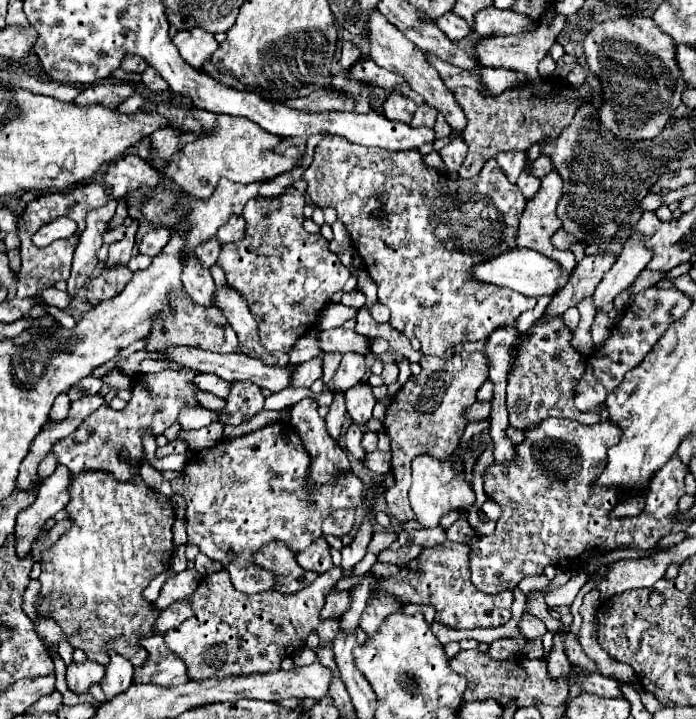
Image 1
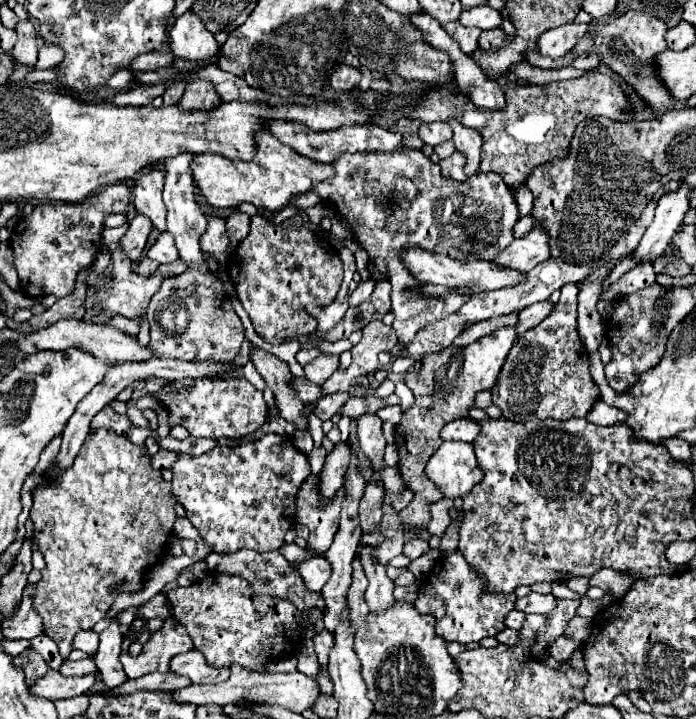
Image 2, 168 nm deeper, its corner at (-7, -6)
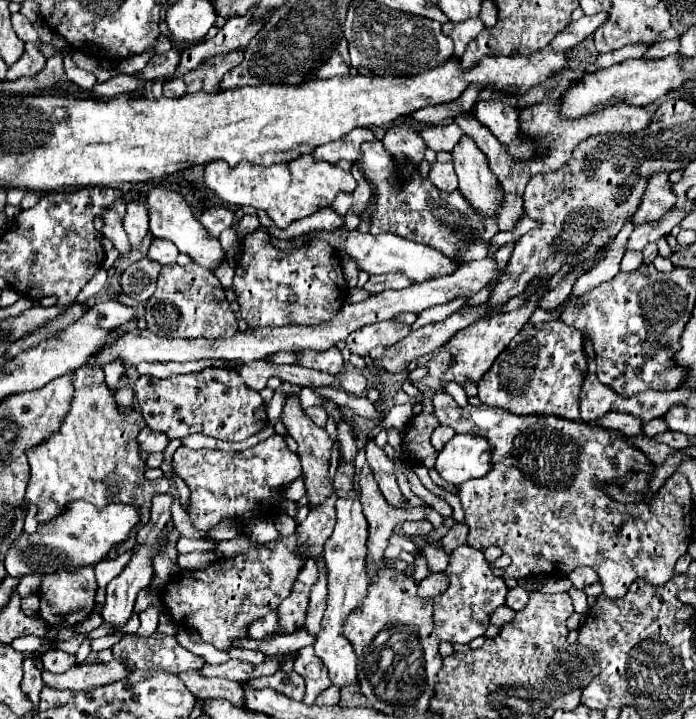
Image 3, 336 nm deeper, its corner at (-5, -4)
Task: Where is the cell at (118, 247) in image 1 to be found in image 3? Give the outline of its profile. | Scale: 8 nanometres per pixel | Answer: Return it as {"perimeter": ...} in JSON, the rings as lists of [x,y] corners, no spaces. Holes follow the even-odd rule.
{"perimeter":[[[129,202],[127,204],[127,214],[123,218],[125,222],[125,232],[129,234],[129,242],[133,248],[139,248],[141,240],[149,232],[149,214],[145,204],[141,202]]]}

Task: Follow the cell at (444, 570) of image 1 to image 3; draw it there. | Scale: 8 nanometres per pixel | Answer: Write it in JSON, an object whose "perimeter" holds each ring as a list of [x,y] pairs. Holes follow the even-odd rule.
{"perimeter":[[[467,544],[455,548],[449,554],[449,566],[445,570],[449,580],[449,588],[441,598],[435,598],[435,634],[439,640],[451,644],[469,644],[477,636],[483,636],[489,626],[489,616],[505,604],[507,598],[507,584],[503,578],[493,576],[485,556],[481,550],[475,550]]]}

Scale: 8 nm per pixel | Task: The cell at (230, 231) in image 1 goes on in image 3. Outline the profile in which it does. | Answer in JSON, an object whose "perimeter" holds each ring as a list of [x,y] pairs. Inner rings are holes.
{"perimeter":[[[247,214],[247,216],[243,216],[243,218],[235,224],[235,232],[241,234],[241,236],[245,236],[245,234],[257,230],[257,228],[259,228],[259,218],[257,218],[255,214]]]}

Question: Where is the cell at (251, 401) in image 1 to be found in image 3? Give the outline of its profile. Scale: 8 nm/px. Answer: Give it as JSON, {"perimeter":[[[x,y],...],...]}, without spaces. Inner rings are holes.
{"perimeter":[[[205,368],[197,374],[165,380],[141,376],[135,382],[135,396],[149,428],[167,434],[171,440],[203,432],[219,440],[239,442],[257,434],[267,424],[265,402],[259,392],[249,388],[239,374],[223,368]]]}

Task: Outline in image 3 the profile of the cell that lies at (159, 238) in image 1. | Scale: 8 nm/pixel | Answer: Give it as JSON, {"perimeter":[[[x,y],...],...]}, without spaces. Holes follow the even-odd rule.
{"perimeter":[[[155,238],[149,246],[149,254],[147,258],[149,260],[155,260],[159,264],[173,264],[179,256],[179,250],[177,246],[173,246],[173,242],[169,240],[161,240],[161,238]]]}

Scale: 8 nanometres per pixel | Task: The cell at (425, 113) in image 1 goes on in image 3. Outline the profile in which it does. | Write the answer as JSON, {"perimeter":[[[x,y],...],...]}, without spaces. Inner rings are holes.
{"perimeter":[[[437,124],[437,126],[421,128],[421,138],[435,152],[439,152],[439,150],[451,152],[461,136],[463,136],[463,132],[457,124]]]}

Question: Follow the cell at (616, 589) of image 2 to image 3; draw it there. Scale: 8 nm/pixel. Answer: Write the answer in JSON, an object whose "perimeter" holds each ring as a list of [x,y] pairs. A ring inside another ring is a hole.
{"perimeter":[[[581,566],[581,568],[573,570],[567,578],[573,582],[575,588],[585,588],[585,586],[589,586],[589,584],[593,584],[593,582],[599,580],[597,572],[593,568],[587,568],[587,566]]]}

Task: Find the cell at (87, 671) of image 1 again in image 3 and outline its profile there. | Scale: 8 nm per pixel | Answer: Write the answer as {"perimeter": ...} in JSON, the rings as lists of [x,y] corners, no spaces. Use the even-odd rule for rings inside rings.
{"perimeter":[[[47,650],[43,654],[43,666],[47,670],[51,670],[53,674],[61,674],[61,672],[77,666],[77,658],[67,652],[61,652],[61,650]]]}

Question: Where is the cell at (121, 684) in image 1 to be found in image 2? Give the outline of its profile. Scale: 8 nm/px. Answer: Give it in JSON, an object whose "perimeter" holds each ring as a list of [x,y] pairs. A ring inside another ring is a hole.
{"perimeter":[[[111,622],[99,636],[99,650],[93,656],[93,662],[107,688],[117,688],[127,678],[119,664],[121,642],[123,642],[123,634],[119,622]]]}

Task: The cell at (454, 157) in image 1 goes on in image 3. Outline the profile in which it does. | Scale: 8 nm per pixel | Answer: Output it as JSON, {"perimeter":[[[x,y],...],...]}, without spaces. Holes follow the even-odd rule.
{"perimeter":[[[435,162],[429,172],[429,180],[441,190],[449,192],[457,188],[457,174],[453,170],[453,162]]]}

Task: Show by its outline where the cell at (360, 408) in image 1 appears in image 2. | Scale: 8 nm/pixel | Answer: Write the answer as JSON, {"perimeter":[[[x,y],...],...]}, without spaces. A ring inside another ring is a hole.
{"perimeter":[[[363,414],[357,420],[357,438],[361,442],[363,454],[371,460],[371,466],[375,472],[385,470],[383,452],[385,452],[385,438],[381,432],[381,420],[377,414]]]}

